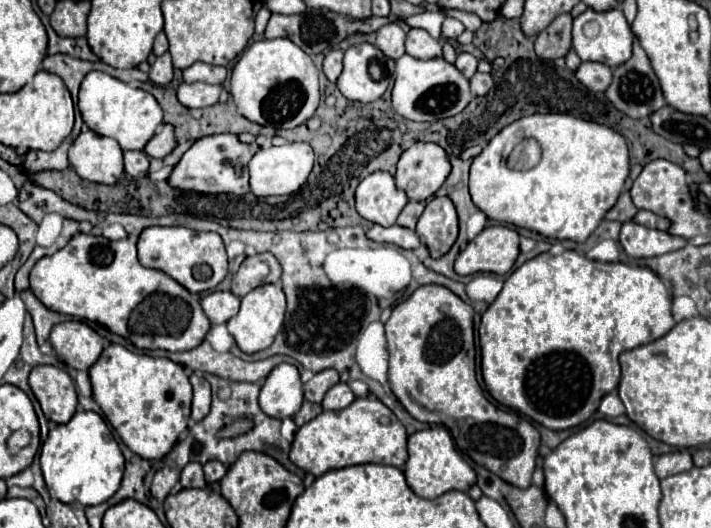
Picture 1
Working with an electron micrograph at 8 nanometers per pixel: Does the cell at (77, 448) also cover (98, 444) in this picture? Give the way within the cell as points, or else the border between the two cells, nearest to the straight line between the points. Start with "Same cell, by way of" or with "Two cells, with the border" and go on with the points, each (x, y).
Same cell, by way of (88, 445)

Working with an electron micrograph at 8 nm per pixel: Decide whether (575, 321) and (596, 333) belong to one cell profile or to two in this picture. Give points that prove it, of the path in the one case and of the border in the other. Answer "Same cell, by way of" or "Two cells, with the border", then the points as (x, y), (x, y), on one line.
Same cell, by way of (583, 335)

